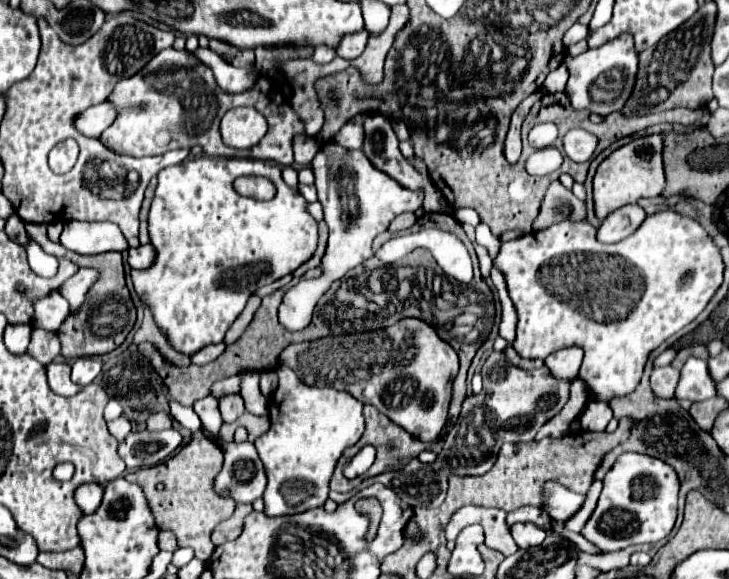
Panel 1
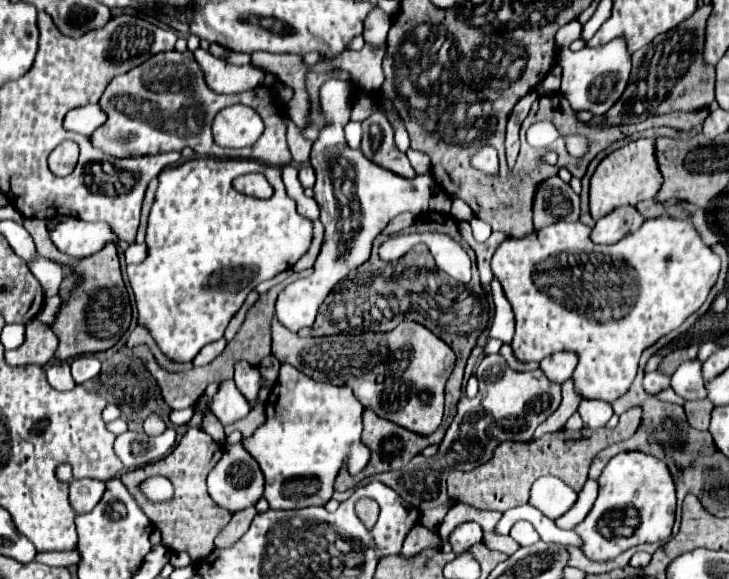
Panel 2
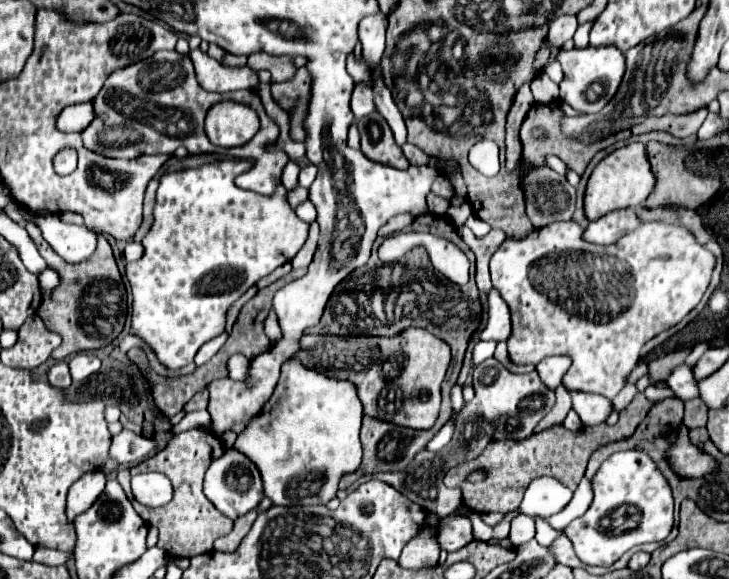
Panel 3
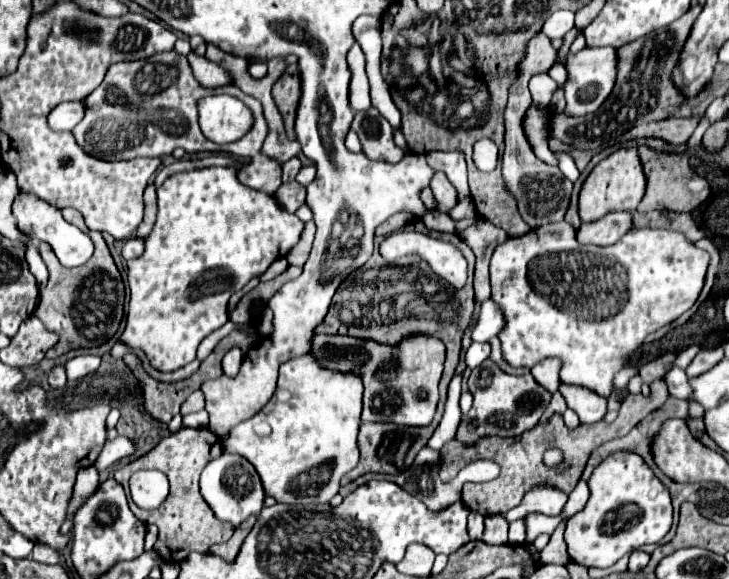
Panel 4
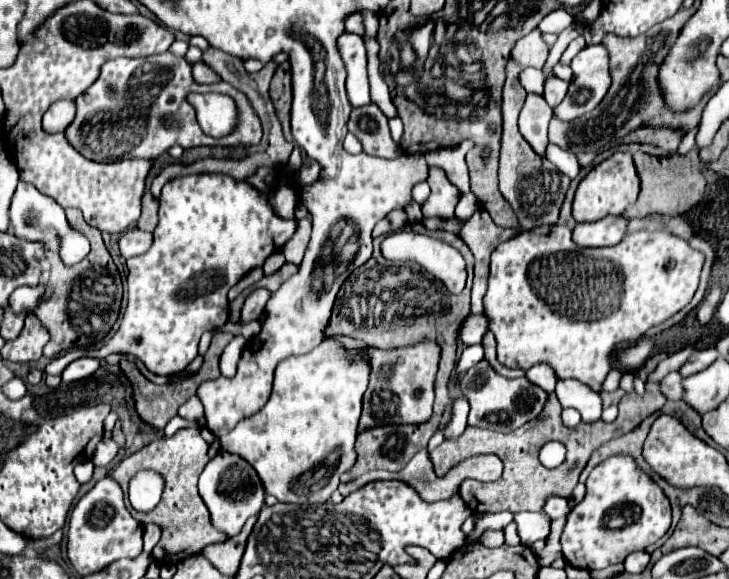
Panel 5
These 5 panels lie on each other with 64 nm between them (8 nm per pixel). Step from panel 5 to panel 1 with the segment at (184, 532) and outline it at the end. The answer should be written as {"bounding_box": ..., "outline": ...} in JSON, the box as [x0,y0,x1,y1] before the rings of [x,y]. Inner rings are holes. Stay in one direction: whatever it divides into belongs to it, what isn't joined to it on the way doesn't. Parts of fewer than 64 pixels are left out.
{"bounding_box":[124,430,236,562],"outline":[[[198,430],[190,436],[190,442],[180,446],[180,450],[168,460],[124,476],[128,482],[134,482],[144,490],[156,526],[164,532],[172,532],[180,548],[194,548],[196,558],[204,562],[214,552],[214,544],[210,540],[212,530],[220,522],[228,520],[236,508],[234,500],[222,500],[212,490],[212,480],[218,474],[218,468],[222,468],[222,448],[214,446],[214,442],[202,430]],[[158,482],[166,484],[164,492],[156,490]]]}

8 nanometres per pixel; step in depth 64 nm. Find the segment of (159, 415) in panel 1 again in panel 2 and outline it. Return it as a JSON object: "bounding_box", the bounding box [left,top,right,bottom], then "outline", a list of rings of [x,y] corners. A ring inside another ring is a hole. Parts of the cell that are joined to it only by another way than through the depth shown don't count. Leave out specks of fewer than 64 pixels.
{"bounding_box":[144,414,166,436],"outline":[[[154,414],[154,416],[148,416],[146,420],[144,420],[144,432],[148,434],[148,436],[156,436],[156,434],[162,434],[166,430],[166,424]]]}

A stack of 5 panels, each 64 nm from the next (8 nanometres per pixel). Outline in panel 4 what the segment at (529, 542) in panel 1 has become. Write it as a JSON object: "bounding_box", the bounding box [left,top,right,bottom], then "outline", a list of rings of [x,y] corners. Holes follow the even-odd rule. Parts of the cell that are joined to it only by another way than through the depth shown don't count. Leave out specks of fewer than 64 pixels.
{"bounding_box":[508,520,526,546],"outline":[[[522,520],[510,522],[510,530],[508,530],[508,544],[512,544],[512,546],[522,546],[522,544],[524,544],[524,538],[526,538],[524,522],[522,522]]]}

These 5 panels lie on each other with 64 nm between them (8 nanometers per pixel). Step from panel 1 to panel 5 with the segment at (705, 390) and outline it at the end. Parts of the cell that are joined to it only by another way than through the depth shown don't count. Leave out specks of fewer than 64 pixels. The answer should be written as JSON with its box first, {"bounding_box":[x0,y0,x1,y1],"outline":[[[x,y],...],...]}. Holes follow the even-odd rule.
{"bounding_box":[660,372,682,400],"outline":[[[670,372],[660,382],[660,392],[666,396],[666,400],[680,400],[682,398],[682,376],[678,372]]]}

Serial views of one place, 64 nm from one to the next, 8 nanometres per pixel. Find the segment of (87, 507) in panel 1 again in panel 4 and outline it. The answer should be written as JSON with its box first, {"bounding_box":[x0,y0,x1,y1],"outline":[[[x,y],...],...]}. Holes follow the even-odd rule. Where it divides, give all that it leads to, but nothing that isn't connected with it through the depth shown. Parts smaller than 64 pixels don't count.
{"bounding_box":[62,466,98,534],"outline":[[[94,466],[88,468],[80,468],[78,470],[78,478],[76,478],[76,486],[74,486],[74,496],[68,508],[68,518],[62,524],[62,534],[72,530],[72,516],[76,512],[76,508],[80,508],[86,502],[86,496],[90,496],[94,492],[94,488],[98,488],[98,470]]]}

